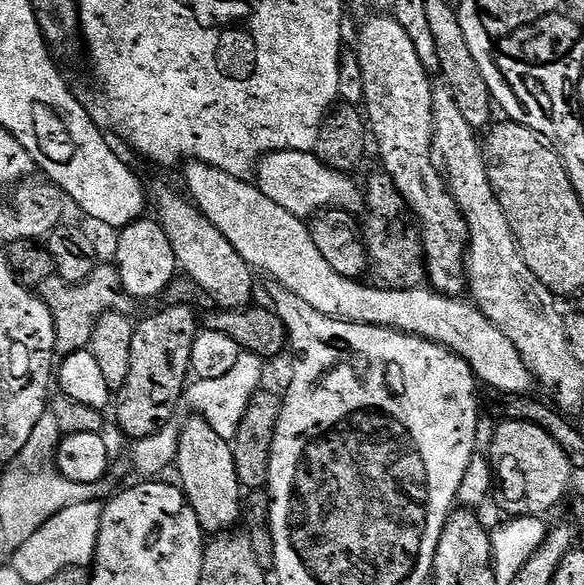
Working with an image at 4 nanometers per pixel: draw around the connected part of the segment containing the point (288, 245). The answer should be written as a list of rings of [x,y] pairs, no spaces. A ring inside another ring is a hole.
[[[189,161],[184,167],[186,187],[184,190],[188,198],[203,212],[207,221],[211,221],[211,225],[215,225],[215,229],[219,229],[219,233],[223,233],[223,237],[227,237],[227,241],[235,245],[235,253],[239,253],[239,257],[243,257],[243,261],[247,261],[247,265],[252,267],[254,272],[261,274],[262,271],[263,274],[270,275],[268,278],[272,282],[291,289],[295,297],[303,297],[303,301],[307,301],[311,309],[332,319],[342,319],[359,325],[386,327],[392,331],[402,331],[443,345],[448,351],[463,357],[463,361],[467,361],[473,374],[484,386],[486,383],[487,386],[494,387],[495,390],[501,391],[502,396],[528,395],[533,391],[535,380],[527,369],[523,357],[519,357],[519,349],[515,349],[515,345],[507,341],[507,337],[503,337],[503,333],[499,333],[499,329],[491,325],[491,321],[487,321],[487,317],[472,302],[452,295],[440,295],[428,285],[415,289],[391,289],[380,285],[368,287],[365,281],[343,277],[335,273],[331,265],[327,265],[327,260],[319,253],[315,241],[311,241],[308,222],[295,217],[295,213],[287,213],[287,209],[275,205],[275,201],[271,201],[271,197],[264,195],[252,182],[231,177],[206,163]]]

